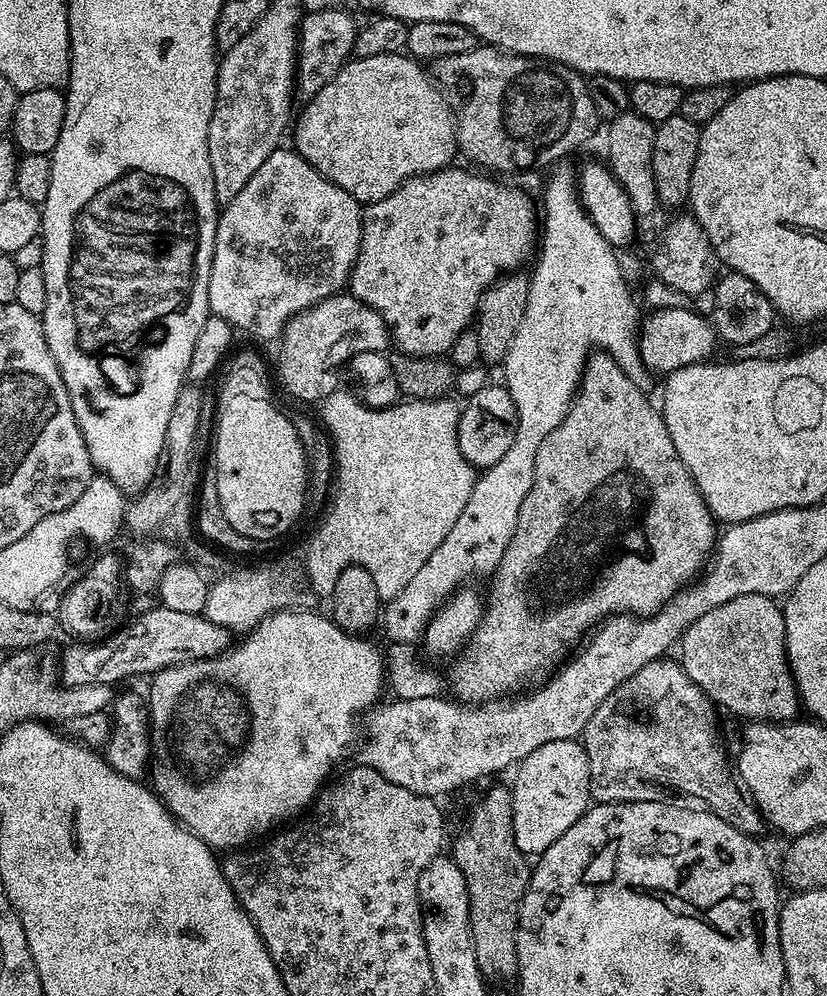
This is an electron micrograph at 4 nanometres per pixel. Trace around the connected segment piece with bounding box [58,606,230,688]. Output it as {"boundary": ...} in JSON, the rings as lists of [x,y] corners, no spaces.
{"boundary":[[[163,606],[149,607],[147,612],[141,612],[135,617],[136,621],[133,622],[129,628],[124,626],[117,627],[111,634],[105,636],[103,639],[97,639],[95,642],[72,642],[63,649],[64,657],[61,655],[58,660],[58,680],[66,688],[73,688],[74,686],[86,686],[87,684],[106,684],[109,686],[116,686],[119,680],[128,680],[131,676],[144,676],[161,672],[164,668],[173,668],[176,664],[185,664],[191,660],[205,660],[208,656],[219,656],[220,653],[228,651],[230,647],[230,632],[227,628],[216,625],[214,622],[207,619],[203,614],[182,614],[178,610],[170,610]]]}

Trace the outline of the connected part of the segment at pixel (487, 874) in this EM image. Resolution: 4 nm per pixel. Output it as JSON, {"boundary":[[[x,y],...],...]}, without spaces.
{"boundary":[[[507,787],[490,789],[473,806],[464,829],[452,844],[450,858],[462,870],[462,878],[466,878],[468,926],[472,929],[472,945],[480,973],[496,980],[503,976],[515,977],[516,927],[520,903],[528,889],[530,860],[514,842],[512,794]]]}

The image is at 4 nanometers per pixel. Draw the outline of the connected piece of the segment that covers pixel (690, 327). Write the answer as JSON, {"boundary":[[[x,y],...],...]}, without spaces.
{"boundary":[[[688,306],[649,311],[643,317],[638,333],[641,365],[652,372],[660,372],[659,374],[707,361],[716,344],[718,345],[718,337],[711,319],[707,315],[699,316],[698,313],[691,312]]]}

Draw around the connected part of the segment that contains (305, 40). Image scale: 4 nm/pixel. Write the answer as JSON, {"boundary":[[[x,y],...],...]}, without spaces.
{"boundary":[[[320,8],[301,19],[296,45],[296,88],[299,95],[301,92],[304,98],[310,98],[318,94],[326,82],[338,75],[353,55],[357,31],[358,24],[352,21],[351,14],[340,8]]]}

